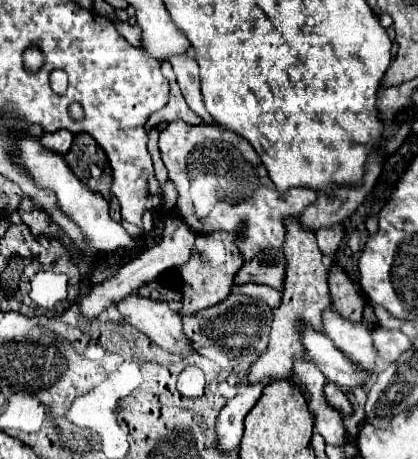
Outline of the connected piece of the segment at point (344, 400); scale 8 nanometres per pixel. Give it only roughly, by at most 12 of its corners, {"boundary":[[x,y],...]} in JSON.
{"boundary":[[328,382],[328,402],[344,414],[352,414],[346,392],[342,392],[334,382]]}

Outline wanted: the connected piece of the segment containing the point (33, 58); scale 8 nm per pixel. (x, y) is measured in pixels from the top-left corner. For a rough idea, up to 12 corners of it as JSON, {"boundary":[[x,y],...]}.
{"boundary":[[36,48],[24,52],[26,68],[34,72],[42,66],[42,56]]}

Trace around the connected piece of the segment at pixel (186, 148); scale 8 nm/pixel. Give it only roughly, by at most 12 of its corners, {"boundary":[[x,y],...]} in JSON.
{"boundary":[[170,122],[160,154],[196,234],[240,230],[244,260],[284,242],[318,194],[280,194],[252,144]]}

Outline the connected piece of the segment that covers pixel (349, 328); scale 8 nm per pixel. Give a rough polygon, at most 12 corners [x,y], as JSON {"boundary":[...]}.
{"boundary":[[324,310],[324,334],[360,368],[374,370],[372,336],[360,322]]}

